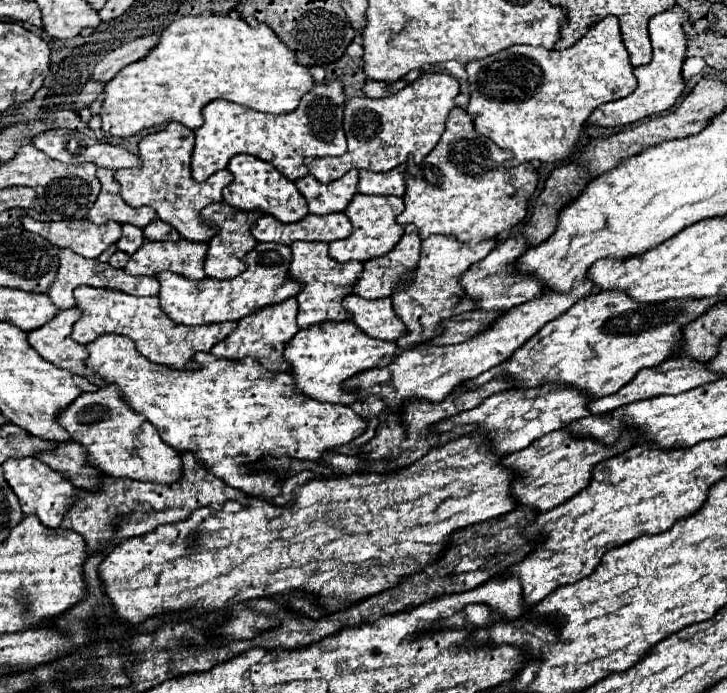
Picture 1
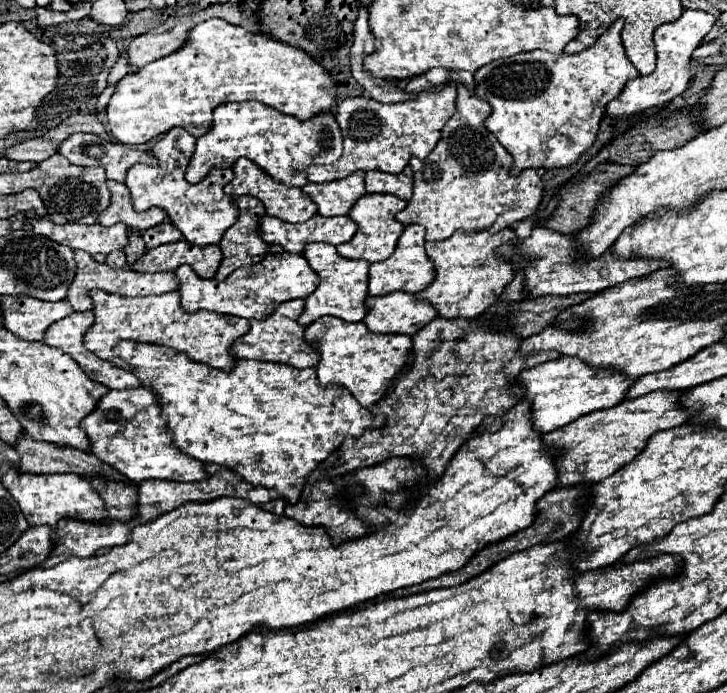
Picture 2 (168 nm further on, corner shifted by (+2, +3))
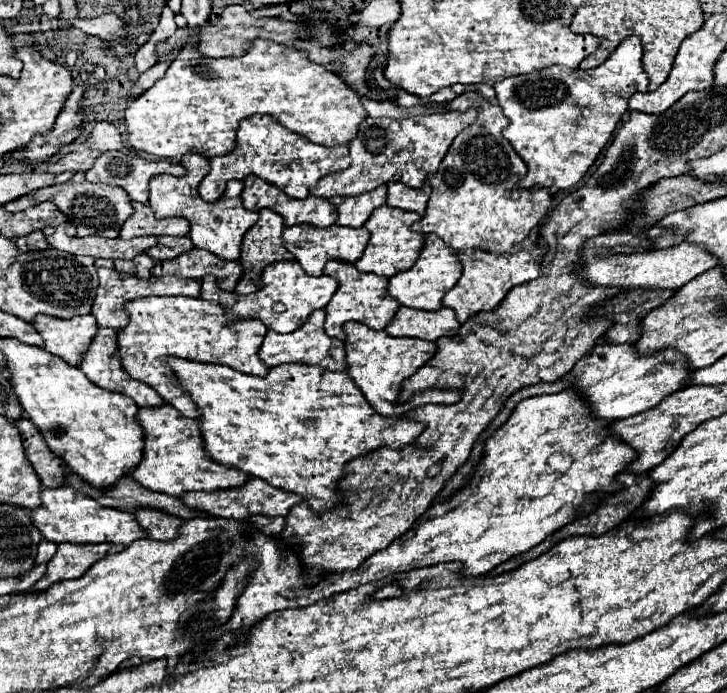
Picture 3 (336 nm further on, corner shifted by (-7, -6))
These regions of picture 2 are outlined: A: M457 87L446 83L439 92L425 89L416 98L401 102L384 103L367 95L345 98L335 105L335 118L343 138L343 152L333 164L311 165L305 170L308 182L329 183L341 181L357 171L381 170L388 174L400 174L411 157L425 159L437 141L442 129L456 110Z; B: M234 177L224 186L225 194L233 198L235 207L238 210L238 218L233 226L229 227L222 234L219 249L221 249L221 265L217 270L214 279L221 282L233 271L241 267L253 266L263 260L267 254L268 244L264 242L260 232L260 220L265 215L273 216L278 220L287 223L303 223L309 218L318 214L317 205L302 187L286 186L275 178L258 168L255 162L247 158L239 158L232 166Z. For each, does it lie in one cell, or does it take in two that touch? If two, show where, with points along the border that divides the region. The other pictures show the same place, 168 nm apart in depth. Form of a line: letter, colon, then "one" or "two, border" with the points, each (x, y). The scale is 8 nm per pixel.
A: one
B: two, border (233, 198), (236, 195), (252, 195), (262, 203), (266, 214)

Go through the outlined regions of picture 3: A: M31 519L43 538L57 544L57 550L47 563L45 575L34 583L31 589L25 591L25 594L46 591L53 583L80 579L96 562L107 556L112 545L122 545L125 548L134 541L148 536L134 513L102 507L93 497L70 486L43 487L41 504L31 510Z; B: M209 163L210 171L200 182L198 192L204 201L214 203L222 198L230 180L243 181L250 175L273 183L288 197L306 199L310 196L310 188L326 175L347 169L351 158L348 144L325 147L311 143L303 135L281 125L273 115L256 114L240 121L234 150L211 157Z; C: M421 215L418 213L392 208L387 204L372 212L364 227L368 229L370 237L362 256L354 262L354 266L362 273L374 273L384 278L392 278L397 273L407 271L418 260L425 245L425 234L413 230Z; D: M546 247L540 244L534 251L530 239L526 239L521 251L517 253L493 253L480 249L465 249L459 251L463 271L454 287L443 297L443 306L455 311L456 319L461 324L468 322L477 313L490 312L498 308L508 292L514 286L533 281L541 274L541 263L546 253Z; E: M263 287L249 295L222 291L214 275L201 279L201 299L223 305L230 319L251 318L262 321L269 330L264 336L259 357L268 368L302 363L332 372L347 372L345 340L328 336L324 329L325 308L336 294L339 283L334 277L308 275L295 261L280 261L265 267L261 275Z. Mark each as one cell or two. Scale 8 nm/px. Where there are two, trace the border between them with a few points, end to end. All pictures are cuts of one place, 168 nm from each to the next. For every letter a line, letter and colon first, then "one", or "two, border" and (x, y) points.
A: two, border (57, 544), (67, 541), (78, 543), (108, 542), (111, 545)
B: one
C: one
D: one
E: two, border (324, 310), (317, 308), (307, 317), (303, 324), (291, 332), (283, 333), (269, 330)

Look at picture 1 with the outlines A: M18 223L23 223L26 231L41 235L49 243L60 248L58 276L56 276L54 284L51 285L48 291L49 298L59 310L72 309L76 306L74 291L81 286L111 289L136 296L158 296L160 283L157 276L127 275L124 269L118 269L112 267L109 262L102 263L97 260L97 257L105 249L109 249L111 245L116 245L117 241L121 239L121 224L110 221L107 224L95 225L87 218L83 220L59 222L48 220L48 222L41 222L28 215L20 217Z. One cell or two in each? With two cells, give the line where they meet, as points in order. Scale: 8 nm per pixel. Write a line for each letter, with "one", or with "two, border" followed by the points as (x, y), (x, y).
A: two, border (60, 249), (70, 248), (81, 256), (96, 259)

